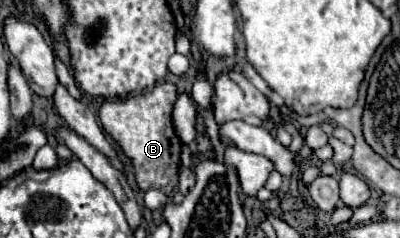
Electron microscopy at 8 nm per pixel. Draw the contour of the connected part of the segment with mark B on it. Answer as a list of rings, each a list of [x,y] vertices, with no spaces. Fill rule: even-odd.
[[[161,83],[145,93],[129,95],[127,99],[105,99],[99,109],[103,129],[121,145],[123,153],[133,161],[137,185],[143,191],[159,189],[169,197],[177,191],[177,169],[181,155],[181,139],[177,137],[171,119],[175,99],[175,85]]]

